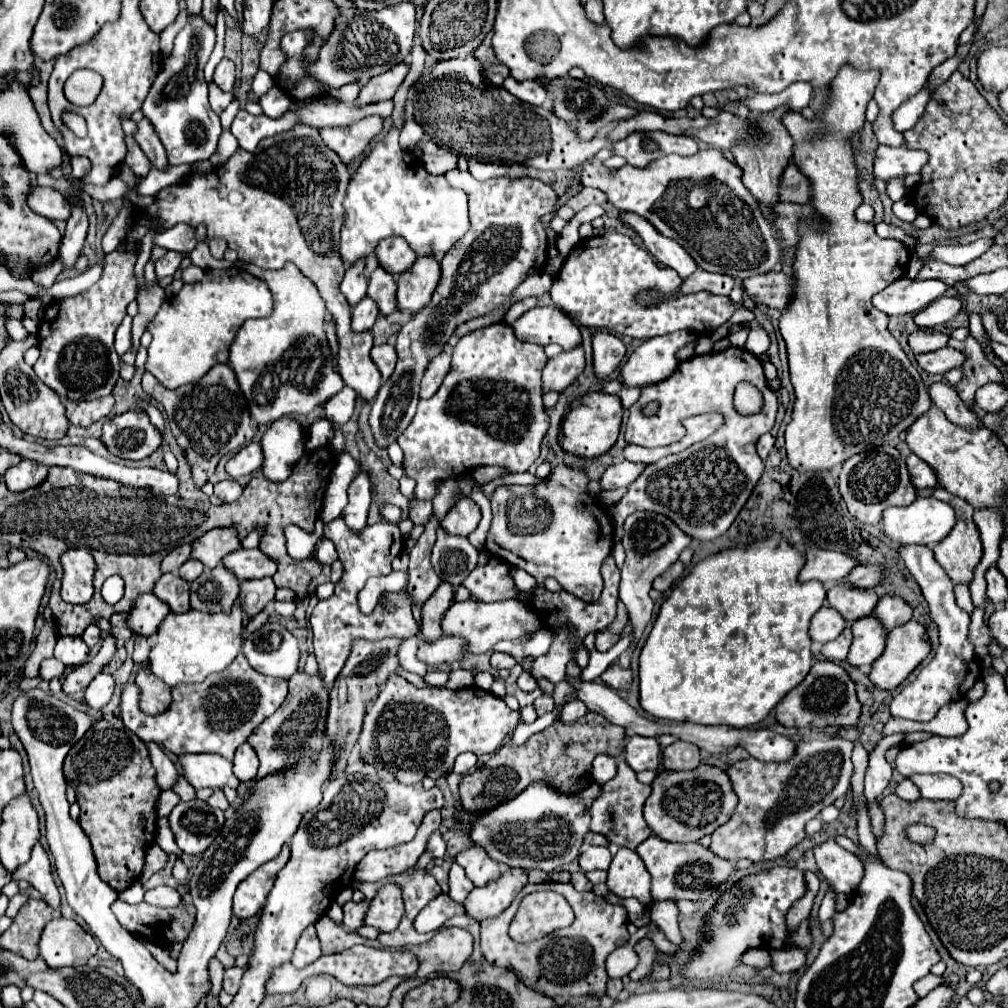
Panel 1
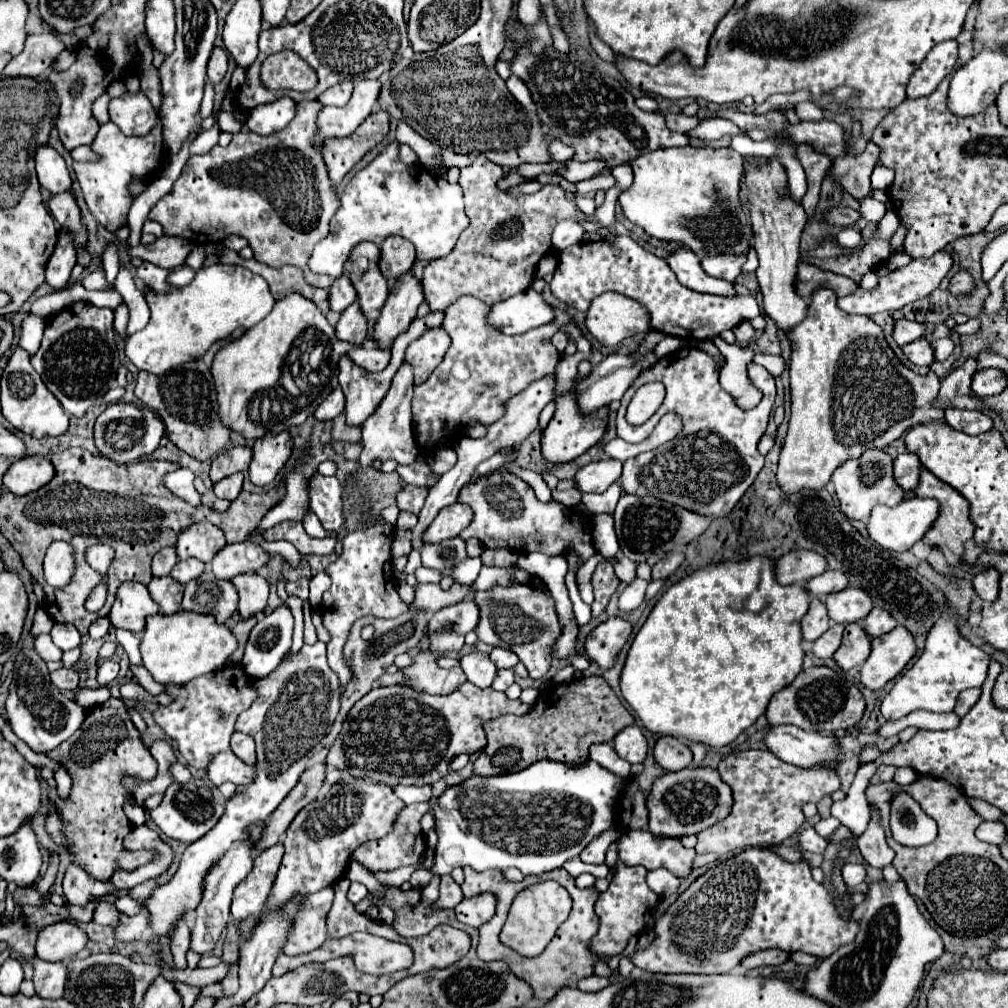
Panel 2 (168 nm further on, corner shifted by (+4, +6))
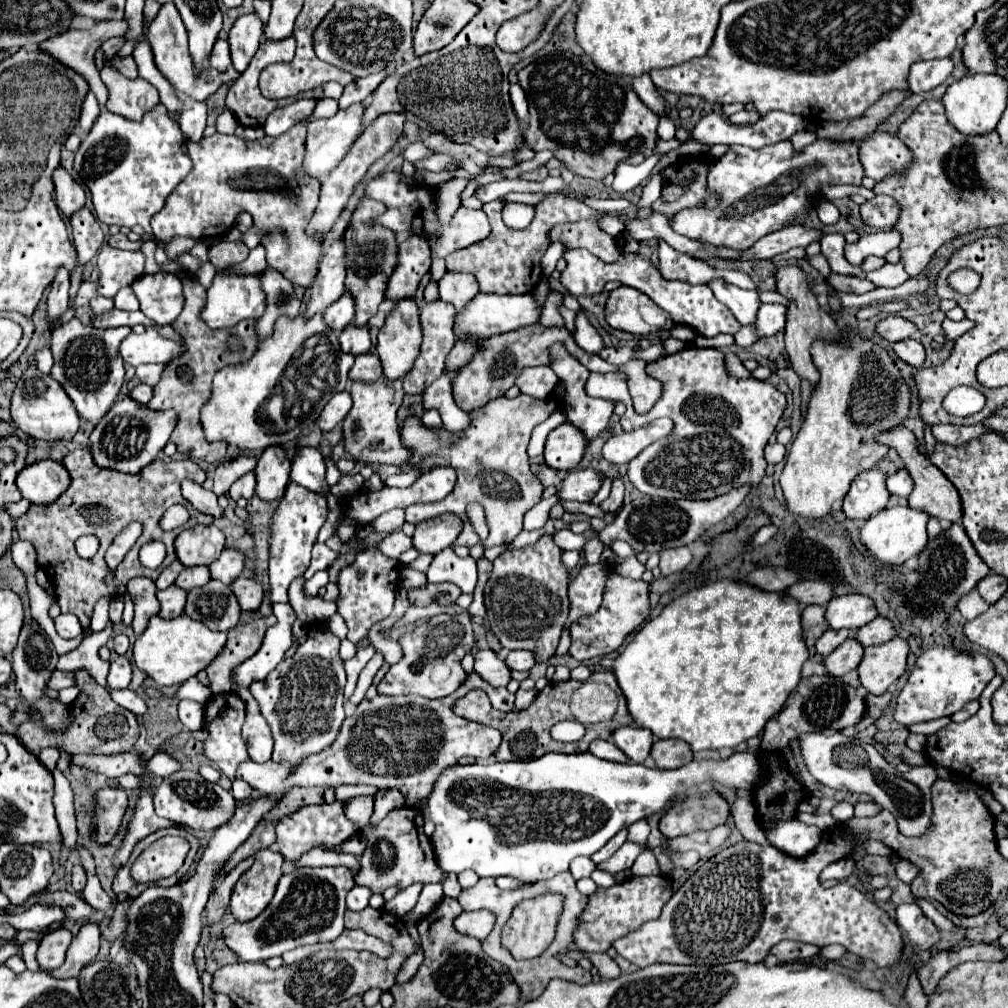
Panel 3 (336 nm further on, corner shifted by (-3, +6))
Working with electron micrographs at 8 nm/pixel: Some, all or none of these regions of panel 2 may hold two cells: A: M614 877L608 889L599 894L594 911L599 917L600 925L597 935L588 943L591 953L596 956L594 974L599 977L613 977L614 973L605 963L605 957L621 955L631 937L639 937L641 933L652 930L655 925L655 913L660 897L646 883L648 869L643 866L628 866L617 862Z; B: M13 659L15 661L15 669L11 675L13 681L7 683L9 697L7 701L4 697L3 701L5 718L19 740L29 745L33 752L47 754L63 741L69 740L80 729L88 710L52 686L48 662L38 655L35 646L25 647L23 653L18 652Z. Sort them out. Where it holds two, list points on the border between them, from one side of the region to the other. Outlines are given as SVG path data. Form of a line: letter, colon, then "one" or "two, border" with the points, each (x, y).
A: one
B: one

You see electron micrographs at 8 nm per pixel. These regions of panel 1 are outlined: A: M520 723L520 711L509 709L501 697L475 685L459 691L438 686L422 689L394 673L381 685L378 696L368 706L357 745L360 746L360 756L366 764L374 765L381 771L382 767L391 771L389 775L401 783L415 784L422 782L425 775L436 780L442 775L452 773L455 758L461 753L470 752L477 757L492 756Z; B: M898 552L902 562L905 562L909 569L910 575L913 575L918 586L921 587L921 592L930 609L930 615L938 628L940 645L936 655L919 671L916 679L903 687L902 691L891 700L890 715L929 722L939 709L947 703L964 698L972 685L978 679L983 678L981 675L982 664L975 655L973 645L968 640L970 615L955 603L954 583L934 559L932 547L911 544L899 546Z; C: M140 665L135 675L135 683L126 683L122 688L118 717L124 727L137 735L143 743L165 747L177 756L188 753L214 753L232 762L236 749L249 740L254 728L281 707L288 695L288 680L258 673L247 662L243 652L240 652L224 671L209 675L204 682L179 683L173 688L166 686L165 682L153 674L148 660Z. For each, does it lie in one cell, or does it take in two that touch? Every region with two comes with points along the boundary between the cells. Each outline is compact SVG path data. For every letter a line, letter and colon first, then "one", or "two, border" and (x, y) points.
A: one
B: one
C: two, border (134, 683), (138, 692), (137, 705), (147, 714), (165, 710), (171, 700), (172, 688)

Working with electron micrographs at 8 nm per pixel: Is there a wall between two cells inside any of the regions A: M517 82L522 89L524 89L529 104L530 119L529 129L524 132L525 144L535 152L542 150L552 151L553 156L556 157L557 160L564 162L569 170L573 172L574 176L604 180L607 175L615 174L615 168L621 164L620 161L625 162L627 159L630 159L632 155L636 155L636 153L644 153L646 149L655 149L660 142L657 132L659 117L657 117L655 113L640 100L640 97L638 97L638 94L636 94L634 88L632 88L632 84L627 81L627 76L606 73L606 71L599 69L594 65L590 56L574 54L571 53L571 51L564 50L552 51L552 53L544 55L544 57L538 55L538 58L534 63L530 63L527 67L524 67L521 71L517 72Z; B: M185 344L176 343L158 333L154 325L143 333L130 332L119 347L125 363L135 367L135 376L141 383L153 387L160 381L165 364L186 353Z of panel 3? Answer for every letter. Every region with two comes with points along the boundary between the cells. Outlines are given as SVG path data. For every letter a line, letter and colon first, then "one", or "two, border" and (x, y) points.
A: one
B: two, border (164, 364), (147, 362), (135, 367)

